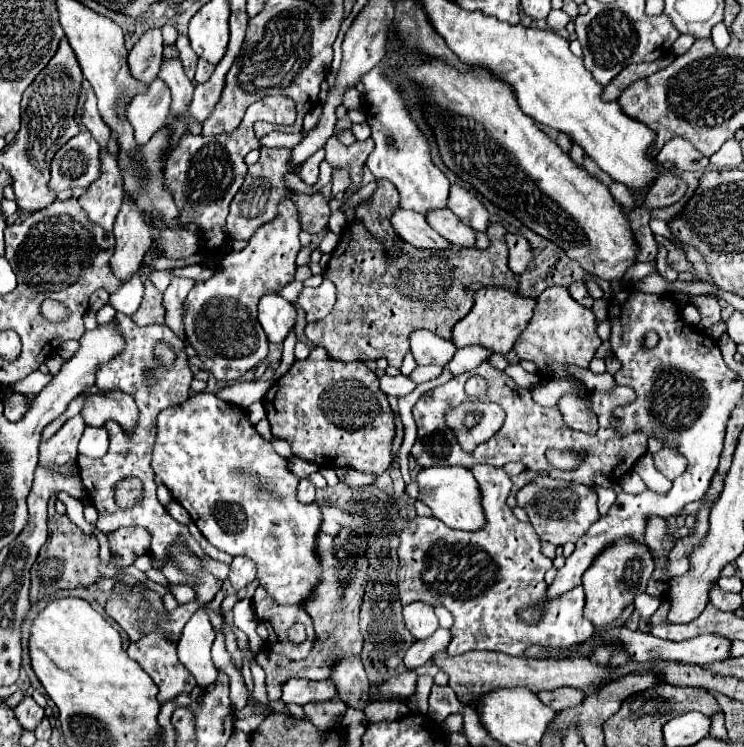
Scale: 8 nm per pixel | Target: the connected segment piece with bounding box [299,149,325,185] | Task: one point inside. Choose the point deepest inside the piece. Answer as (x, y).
(309, 171)

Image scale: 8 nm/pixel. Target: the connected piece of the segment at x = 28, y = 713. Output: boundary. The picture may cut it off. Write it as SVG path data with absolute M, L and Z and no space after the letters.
M25 697L17 707L15 707L15 717L19 725L27 731L35 731L35 727L41 723L45 717L45 711L35 703L33 697Z

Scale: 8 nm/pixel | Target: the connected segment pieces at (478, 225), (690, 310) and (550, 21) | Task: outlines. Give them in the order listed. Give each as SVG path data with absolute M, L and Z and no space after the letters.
M451 185L447 207L449 207L463 223L469 223L469 227L473 227L473 229L477 229L477 231L487 231L489 213L487 213L485 205L483 205L471 191L463 189L461 185Z
M684 305L684 311L683 306L679 307L679 313L684 315L684 321L691 326L696 326L701 319L700 313L692 305Z
M553 9L549 15L547 15L547 25L553 29L553 31L557 31L557 29L563 29L567 23L569 23L571 19L561 11L561 9Z

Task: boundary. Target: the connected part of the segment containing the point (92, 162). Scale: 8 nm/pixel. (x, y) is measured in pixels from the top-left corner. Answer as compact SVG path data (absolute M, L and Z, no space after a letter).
M81 131L79 135L71 137L53 157L51 163L51 181L49 181L49 189L59 193L65 189L73 189L73 187L87 187L91 185L95 179L99 177L99 145L97 141L89 135L89 131Z

